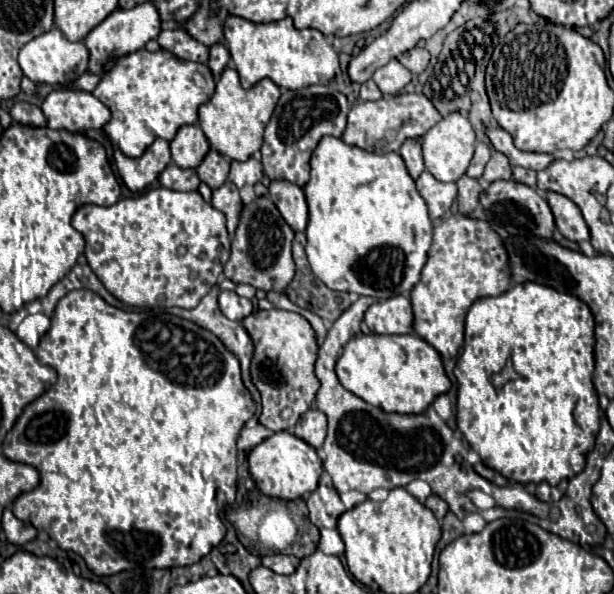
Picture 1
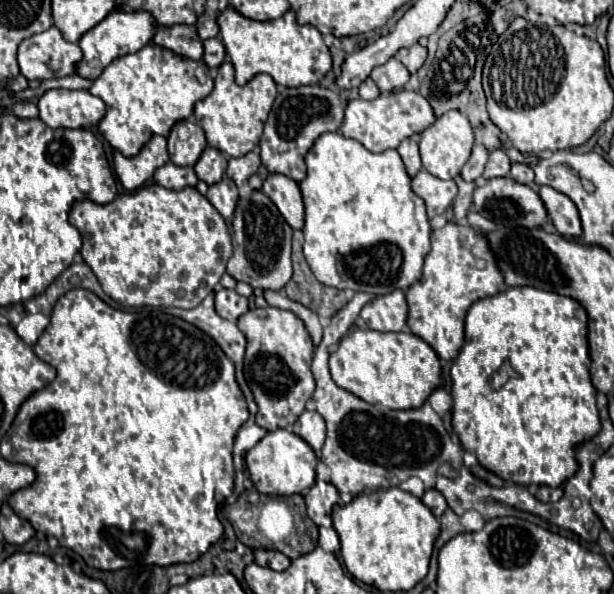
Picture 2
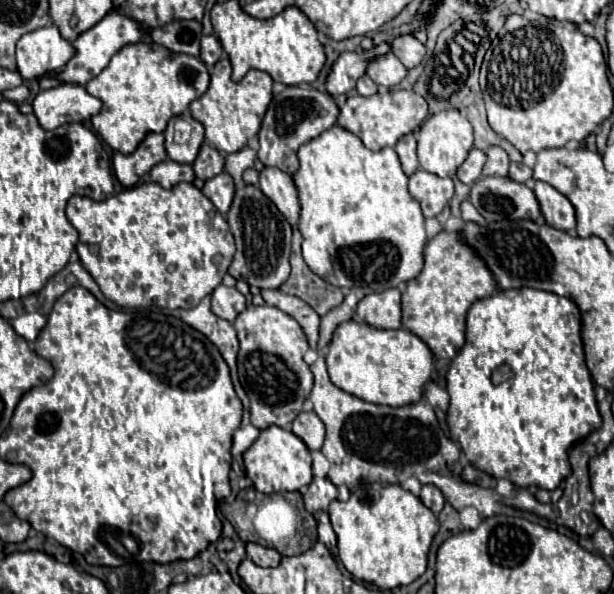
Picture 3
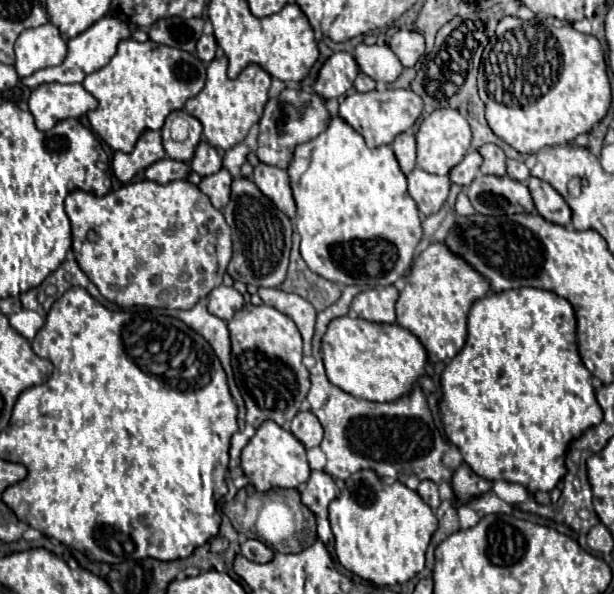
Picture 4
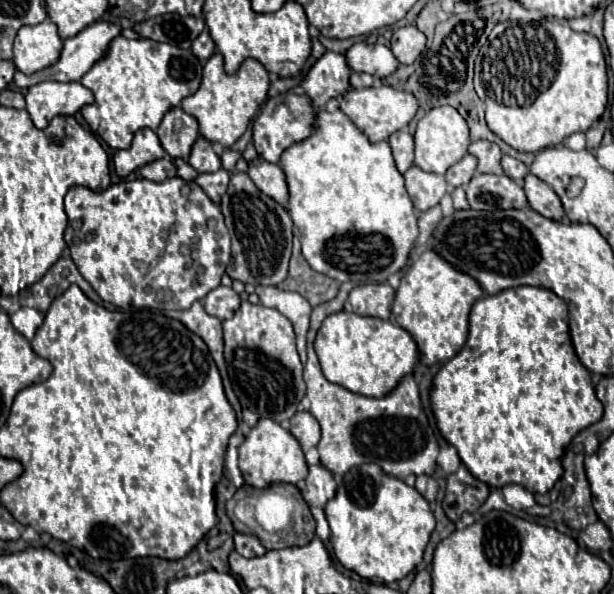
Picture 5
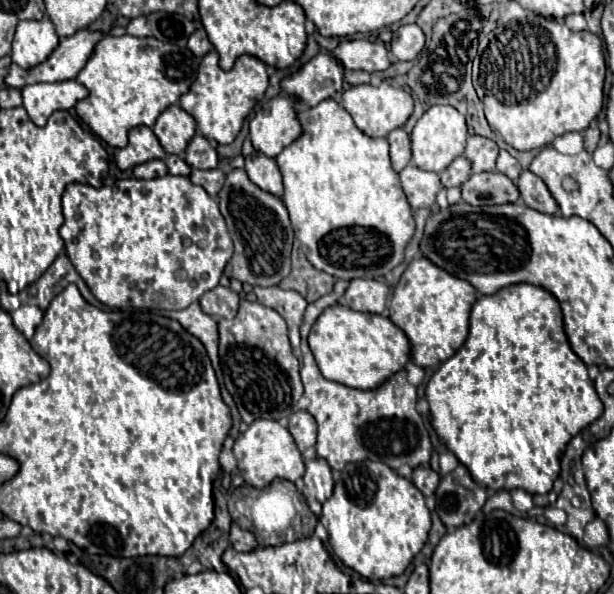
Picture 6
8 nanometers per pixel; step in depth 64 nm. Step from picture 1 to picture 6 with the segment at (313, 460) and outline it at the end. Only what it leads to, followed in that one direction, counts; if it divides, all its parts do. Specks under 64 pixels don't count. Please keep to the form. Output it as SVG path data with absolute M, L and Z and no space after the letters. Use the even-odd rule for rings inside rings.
M260 418L260 420L252 422L250 428L244 434L240 434L240 438L236 438L234 456L238 462L240 476L244 478L246 484L250 484L254 488L264 488L274 478L296 482L298 478L304 476L304 470L306 470L304 458L292 438L292 434L286 428L282 428L276 420Z

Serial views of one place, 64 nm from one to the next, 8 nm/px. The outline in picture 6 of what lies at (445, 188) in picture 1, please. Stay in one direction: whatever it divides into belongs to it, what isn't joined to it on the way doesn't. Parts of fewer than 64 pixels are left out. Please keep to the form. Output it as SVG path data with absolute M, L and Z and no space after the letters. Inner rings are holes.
M408 164L400 172L400 180L402 180L402 188L408 196L408 202L414 210L430 208L436 202L438 192L444 188L440 182L440 176L436 172L420 170L414 164Z

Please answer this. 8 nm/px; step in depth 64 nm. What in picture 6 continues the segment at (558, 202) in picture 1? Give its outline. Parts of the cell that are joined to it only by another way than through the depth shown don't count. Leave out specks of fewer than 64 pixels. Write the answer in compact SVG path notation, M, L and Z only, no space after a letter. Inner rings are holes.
M524 170L520 174L518 190L520 190L520 198L526 206L530 206L542 214L550 214L550 216L558 214L556 200L552 198L548 186L544 186L544 182L540 182L540 178L536 178L536 174L532 174L530 170Z

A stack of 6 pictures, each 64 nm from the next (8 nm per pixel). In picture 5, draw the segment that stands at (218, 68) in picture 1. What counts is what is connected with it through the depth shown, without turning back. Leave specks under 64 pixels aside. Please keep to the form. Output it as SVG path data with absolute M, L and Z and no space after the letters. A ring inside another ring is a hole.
M204 30L198 38L196 38L196 42L192 44L192 52L200 58L200 60L208 60L212 54L214 54L214 40L210 38L210 34Z

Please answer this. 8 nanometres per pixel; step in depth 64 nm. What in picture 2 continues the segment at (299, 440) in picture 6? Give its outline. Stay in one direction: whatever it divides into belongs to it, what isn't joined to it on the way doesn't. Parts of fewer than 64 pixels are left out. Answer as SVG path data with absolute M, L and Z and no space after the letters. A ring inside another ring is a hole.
M306 410L294 422L294 434L300 436L302 440L306 440L314 448L314 452L318 452L326 440L326 422L316 410L314 412Z

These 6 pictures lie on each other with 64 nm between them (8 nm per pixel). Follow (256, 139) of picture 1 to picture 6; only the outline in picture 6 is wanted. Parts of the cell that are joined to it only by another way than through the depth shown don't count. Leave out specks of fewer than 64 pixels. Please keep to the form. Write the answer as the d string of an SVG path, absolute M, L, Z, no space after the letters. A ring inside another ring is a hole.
M210 50L200 64L198 78L192 84L192 90L180 98L180 106L196 120L198 130L218 144L232 144L238 132L244 126L244 120L254 110L256 102L264 98L268 88L266 64L254 56L240 56L232 70L224 72L218 66L218 52Z

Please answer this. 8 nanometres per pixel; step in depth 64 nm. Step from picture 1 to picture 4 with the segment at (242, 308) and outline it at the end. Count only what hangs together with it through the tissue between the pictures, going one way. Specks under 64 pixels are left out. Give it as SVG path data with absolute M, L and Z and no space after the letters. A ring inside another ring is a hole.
M218 286L208 294L208 312L222 318L222 320L232 320L232 316L244 306L244 298L236 288L228 286Z

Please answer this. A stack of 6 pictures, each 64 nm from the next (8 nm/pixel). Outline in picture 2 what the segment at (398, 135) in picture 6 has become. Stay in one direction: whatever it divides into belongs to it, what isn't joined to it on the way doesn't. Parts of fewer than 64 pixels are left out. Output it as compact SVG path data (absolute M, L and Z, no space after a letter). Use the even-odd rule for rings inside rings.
M406 138L400 146L398 146L398 154L404 160L406 172L410 178L414 178L420 170L422 170L422 158L420 158L420 148L418 148L418 138Z

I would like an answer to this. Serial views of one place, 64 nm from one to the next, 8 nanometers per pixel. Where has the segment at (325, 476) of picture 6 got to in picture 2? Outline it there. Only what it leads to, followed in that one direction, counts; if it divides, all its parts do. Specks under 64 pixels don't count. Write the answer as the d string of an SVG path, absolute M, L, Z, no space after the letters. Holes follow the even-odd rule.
M316 482L308 494L306 494L306 506L308 506L308 516L316 526L326 526L332 528L332 510L334 506L342 504L338 490L328 484L328 482Z

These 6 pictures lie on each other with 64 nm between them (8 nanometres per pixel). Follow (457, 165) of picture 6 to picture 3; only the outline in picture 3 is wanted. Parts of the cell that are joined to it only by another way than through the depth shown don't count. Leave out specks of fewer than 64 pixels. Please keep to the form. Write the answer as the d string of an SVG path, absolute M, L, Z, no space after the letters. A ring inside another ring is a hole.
M472 148L466 162L458 168L456 176L464 182L464 184L474 184L480 174L482 174L482 168L486 164L486 152L484 150L478 150L478 148Z

